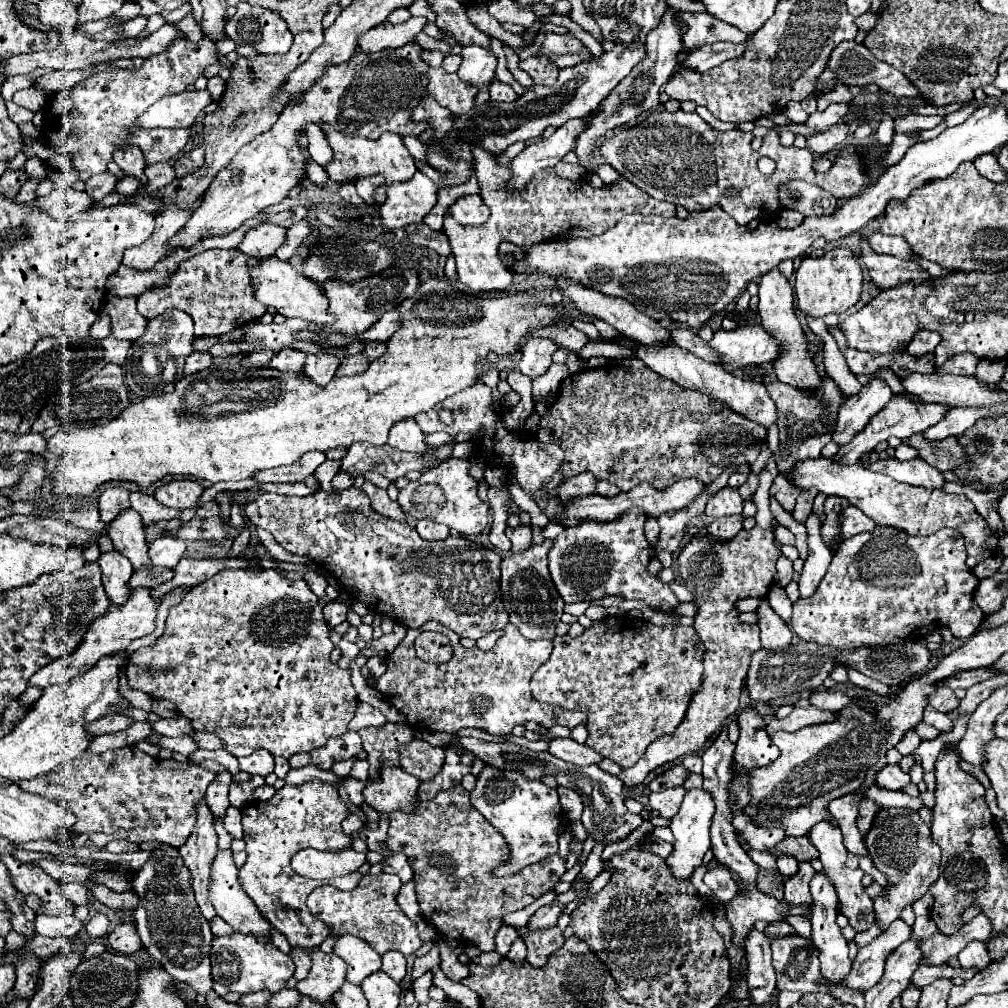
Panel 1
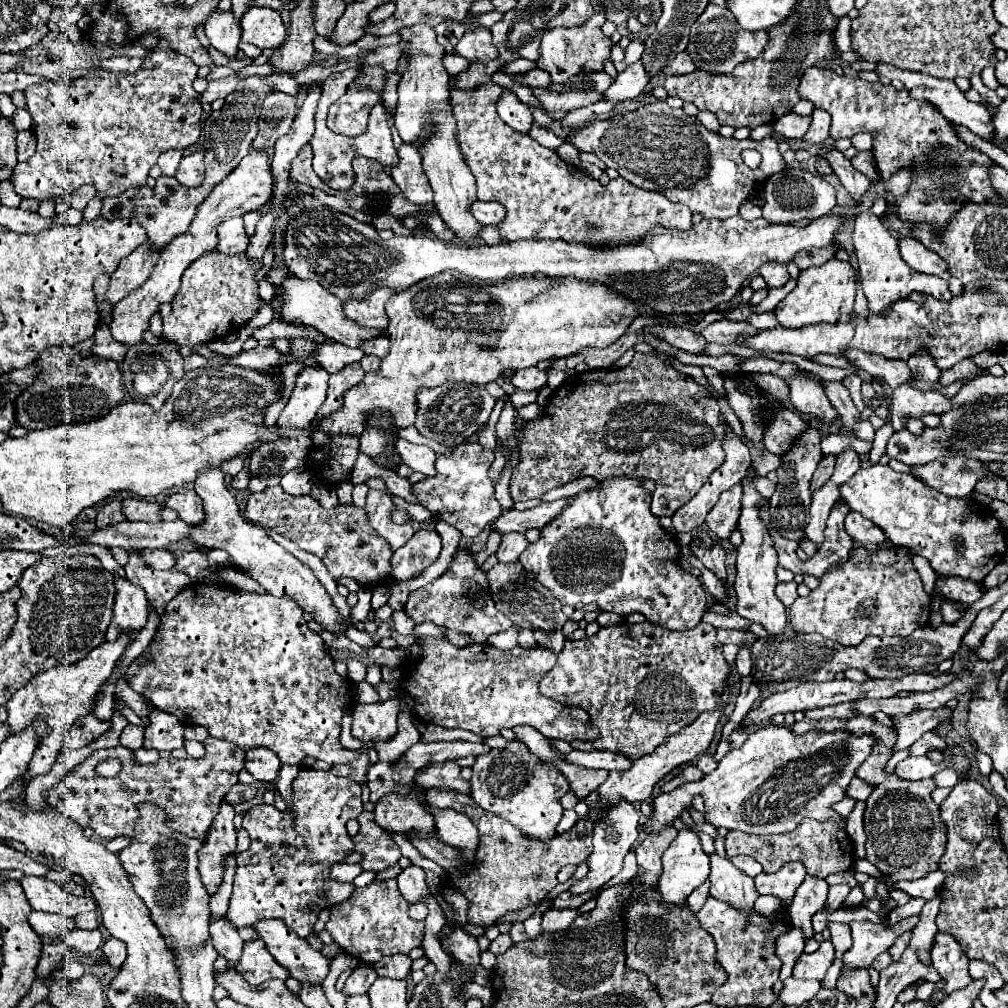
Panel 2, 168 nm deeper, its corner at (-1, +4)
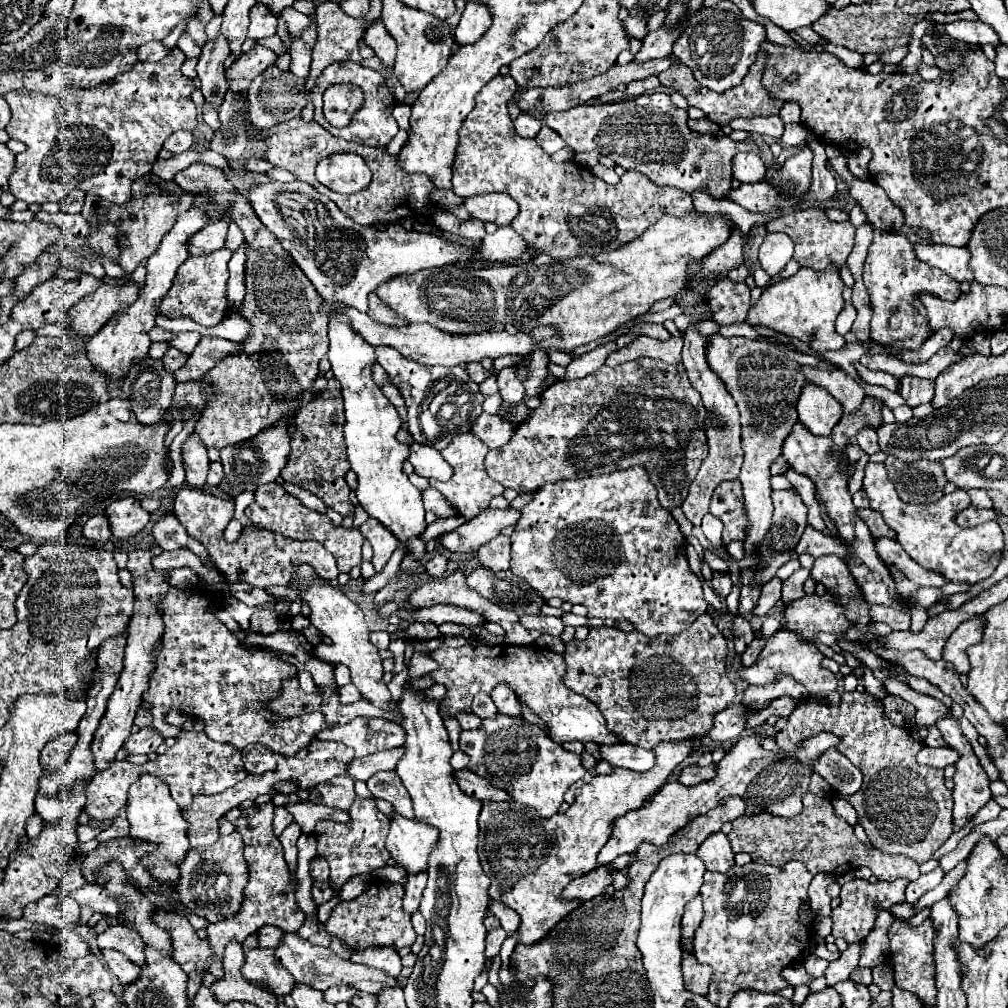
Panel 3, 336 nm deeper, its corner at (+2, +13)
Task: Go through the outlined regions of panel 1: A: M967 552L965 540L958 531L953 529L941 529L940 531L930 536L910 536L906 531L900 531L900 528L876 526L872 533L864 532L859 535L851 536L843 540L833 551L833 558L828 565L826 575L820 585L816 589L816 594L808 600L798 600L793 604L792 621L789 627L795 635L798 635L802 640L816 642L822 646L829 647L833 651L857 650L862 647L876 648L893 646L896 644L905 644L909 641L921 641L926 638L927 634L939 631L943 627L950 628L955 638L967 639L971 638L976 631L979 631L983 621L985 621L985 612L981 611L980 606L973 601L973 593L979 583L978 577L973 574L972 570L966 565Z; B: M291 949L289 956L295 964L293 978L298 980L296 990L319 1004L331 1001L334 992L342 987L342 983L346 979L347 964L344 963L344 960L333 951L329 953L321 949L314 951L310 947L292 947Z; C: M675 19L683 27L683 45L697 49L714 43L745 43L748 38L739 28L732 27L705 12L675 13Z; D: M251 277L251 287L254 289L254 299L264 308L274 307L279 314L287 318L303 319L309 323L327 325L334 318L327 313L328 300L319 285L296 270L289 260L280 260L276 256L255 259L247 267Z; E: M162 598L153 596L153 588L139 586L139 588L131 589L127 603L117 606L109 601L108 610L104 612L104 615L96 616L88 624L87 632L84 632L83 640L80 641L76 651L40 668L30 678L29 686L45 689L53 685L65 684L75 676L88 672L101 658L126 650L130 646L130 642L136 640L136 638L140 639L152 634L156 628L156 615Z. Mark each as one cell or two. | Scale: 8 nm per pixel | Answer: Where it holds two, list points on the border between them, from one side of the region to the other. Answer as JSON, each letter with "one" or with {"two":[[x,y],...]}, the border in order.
{"A":"one","B":{"two":[[314,951],[310,955],[310,966],[307,973],[298,981]]},"C":"one","D":"one","E":"one"}

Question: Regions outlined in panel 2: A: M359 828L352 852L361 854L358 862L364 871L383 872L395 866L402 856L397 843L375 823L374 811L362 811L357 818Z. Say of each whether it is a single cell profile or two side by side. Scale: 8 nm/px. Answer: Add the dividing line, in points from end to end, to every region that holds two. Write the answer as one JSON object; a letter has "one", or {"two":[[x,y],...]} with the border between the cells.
{"A":"one"}

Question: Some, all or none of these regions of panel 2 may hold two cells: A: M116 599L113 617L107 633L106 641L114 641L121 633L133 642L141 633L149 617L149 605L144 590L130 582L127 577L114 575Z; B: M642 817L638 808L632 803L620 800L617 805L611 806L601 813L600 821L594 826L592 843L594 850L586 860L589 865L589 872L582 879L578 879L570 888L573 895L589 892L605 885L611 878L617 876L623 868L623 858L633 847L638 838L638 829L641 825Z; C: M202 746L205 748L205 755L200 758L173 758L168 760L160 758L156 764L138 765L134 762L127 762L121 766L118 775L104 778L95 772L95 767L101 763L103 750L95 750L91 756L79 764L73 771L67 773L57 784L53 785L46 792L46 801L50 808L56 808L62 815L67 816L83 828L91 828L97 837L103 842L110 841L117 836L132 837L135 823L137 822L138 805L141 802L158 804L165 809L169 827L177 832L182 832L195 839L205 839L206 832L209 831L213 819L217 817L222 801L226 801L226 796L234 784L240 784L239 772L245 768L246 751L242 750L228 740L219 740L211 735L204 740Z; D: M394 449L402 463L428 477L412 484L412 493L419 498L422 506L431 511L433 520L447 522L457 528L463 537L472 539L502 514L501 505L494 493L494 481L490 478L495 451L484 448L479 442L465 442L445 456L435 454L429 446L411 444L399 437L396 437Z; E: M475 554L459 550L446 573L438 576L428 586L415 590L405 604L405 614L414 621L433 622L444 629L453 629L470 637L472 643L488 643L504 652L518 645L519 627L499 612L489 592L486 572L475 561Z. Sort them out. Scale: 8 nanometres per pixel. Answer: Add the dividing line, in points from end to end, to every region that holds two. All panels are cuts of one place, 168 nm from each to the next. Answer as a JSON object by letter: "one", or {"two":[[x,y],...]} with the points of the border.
{"A":"one","B":"one","C":"one","D":{"two":[[436,454],[436,474],[428,477]]},"E":{"two":[[513,626],[511,625],[506,629],[493,633],[486,640],[487,642]]}}

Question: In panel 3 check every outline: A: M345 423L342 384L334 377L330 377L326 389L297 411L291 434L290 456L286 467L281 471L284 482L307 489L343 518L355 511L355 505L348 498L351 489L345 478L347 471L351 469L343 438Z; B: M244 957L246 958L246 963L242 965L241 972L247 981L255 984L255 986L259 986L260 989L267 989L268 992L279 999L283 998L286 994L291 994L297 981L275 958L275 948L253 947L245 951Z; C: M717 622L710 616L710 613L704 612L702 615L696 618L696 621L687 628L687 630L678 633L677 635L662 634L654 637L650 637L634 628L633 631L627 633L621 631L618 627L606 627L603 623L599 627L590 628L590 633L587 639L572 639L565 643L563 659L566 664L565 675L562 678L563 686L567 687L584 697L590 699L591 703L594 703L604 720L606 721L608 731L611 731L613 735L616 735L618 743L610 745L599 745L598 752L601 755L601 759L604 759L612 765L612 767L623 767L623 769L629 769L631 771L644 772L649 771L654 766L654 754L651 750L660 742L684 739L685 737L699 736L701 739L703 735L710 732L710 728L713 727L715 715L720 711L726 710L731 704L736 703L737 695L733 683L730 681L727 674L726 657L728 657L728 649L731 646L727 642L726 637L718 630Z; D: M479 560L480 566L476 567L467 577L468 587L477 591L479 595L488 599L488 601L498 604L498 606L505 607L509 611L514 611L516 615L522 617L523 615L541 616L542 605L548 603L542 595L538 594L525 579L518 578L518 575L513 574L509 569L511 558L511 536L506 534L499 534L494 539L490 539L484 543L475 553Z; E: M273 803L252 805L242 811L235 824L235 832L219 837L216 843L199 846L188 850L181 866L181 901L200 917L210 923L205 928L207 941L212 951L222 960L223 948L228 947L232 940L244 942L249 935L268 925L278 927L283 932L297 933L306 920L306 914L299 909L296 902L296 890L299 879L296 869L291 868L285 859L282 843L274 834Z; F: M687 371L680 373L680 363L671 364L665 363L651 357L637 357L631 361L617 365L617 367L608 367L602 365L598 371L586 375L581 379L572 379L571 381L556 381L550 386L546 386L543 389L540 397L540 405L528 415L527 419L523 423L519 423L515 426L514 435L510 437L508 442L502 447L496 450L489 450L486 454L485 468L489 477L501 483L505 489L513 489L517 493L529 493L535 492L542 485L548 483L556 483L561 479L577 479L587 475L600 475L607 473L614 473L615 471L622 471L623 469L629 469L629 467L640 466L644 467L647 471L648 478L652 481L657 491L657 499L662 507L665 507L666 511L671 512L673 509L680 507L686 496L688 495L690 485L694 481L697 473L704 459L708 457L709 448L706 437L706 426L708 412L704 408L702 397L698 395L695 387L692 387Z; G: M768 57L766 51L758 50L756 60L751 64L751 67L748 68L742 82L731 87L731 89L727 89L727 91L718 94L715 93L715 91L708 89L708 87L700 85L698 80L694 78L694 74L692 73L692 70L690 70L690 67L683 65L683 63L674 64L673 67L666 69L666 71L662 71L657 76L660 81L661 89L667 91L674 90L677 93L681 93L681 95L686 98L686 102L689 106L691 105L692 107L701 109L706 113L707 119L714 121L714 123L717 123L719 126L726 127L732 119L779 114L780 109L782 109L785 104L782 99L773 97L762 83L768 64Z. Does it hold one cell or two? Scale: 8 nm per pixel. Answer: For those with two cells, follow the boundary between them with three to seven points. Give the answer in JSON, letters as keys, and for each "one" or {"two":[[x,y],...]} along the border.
{"A":"one","B":"one","C":{"two":[[619,742],[633,744],[650,750]]},"D":{"two":[[480,564],[496,571],[508,569]]},"E":{"two":[[235,832],[242,837],[242,856],[246,863],[241,902],[231,915],[210,922]]},"F":"one","G":"one"}

